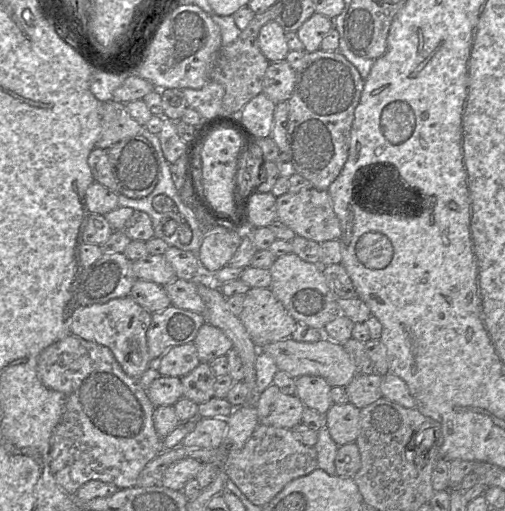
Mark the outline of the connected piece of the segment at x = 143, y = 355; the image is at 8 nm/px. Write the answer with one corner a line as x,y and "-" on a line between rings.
131,297
115,298
103,304
77,307
71,318
70,334
109,348
123,371
139,379
154,365
147,346
147,330
151,319
152,314

